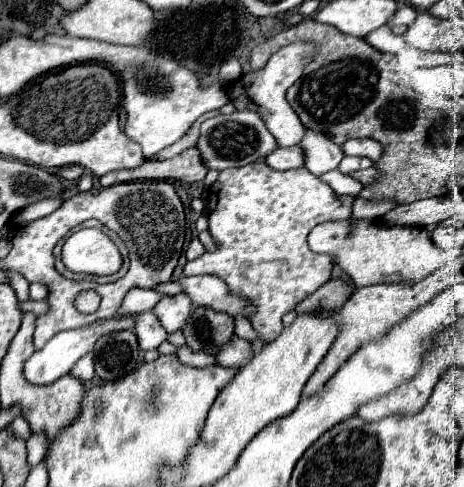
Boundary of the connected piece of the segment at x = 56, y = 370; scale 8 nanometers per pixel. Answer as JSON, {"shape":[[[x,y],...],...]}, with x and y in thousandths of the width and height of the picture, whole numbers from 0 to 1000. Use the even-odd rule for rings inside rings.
{"shape":[[[246,649],[246,653],[233,653],[233,657],[211,657],[203,665],[194,665],[190,674],[172,674],[172,678],[142,678],[142,682],[129,682],[121,686],[91,719],[78,719],[52,747],[52,776],[65,784],[65,789],[82,789],[82,793],[95,793],[95,789],[112,789],[121,784],[129,772],[147,768],[159,752],[159,743],[181,731],[185,723],[198,719],[203,702],[224,690],[224,686],[237,686],[237,682],[250,682],[250,678],[284,678],[289,669],[289,657],[284,649]],[[78,772],[78,780],[73,780]]]}

